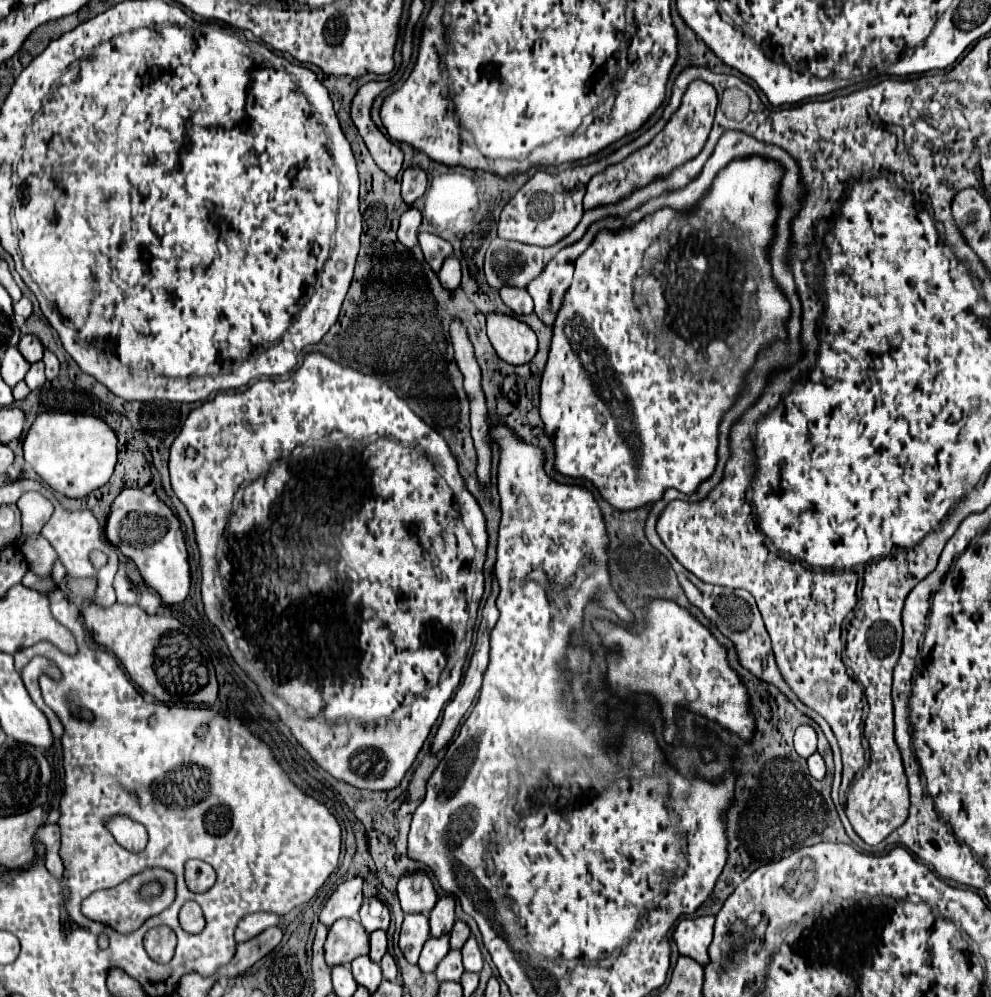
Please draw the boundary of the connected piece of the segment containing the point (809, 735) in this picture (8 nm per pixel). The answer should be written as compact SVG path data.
M808 724L800 726L794 734L794 748L802 758L808 758L816 752L816 730Z

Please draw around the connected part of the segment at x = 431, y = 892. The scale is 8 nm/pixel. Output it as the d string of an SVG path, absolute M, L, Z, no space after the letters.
M424 870L404 874L396 890L404 914L428 914L438 900L434 884Z

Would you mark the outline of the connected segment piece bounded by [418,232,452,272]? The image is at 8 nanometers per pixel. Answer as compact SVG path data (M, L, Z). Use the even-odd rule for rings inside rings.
M422 232L422 234L418 236L418 242L420 242L420 248L422 248L422 252L424 252L426 262L432 266L434 272L438 272L440 266L442 266L442 262L444 262L444 258L452 254L450 244L448 244L446 240L442 240L440 236L436 236L436 234L426 234L426 232Z

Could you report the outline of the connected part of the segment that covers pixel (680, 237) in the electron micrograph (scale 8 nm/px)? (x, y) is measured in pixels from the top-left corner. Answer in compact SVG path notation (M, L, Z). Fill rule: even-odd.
M746 156L746 158L744 158L744 160L740 160L740 158L736 158L736 160L732 160L732 162L730 162L730 164L726 164L726 166L724 166L724 168L722 168L722 170L720 170L720 172L718 172L718 176L716 176L716 178L714 178L714 182L712 182L712 186L710 186L710 190L708 190L708 194L706 194L706 196L704 196L704 198L702 198L702 200L700 200L700 202L702 202L702 212L698 212L698 208L694 208L694 210L690 210L690 212L674 212L674 210L672 210L672 208L660 208L660 210L658 210L658 212L654 212L654 214L650 214L650 216L646 216L646 218L642 218L642 220L640 220L640 222L636 222L636 224L632 224L632 226L630 226L630 228L628 228L628 226L624 226L624 228L620 228L620 230L614 230L614 232L612 232L612 230L606 230L606 228L604 228L604 230L600 230L600 232L598 232L598 234L596 234L596 238L594 238L594 240L592 240L592 244L590 244L590 246L588 246L588 248L586 248L586 252L584 252L584 254L580 254L580 256L578 256L578 258L576 258L576 262L574 262L574 278L572 278L572 284L570 284L570 288L568 288L568 290L566 290L566 294L564 294L564 300L562 300L562 308L560 308L560 312L558 312L558 316L556 316L556 322L554 322L554 336L552 336L552 344L550 344L550 354L548 354L548 362L546 362L546 366L544 366L544 372L542 372L542 382L540 382L540 418L542 418L542 422L544 422L544 432L546 432L546 436L548 436L548 438L550 438L550 440L552 440L552 442L554 442L554 450L556 450L556 456L554 456L554 470L556 470L556 472L558 472L558 474L562 474L562 476L568 476L568 478L580 478L580 480L588 480L588 482L590 482L590 484L592 484L592 486L594 486L594 488L596 488L596 490L598 490L598 492L600 492L600 496L602 496L602 498L604 498L604 500L606 500L606 502L608 502L608 504L610 504L610 506L612 506L612 508L616 508L616 510L636 510L636 508L642 508L642 506L646 506L646 504L654 504L654 502L658 502L658 500L662 500L662 496L664 496L664 492L666 492L666 490L668 490L668 488L676 488L676 490L678 490L678 492L682 492L682 494L688 494L688 496L690 496L690 494L696 494L696 492L698 492L698 488L700 488L700 484L702 484L702 482L704 482L704 480L708 480L708 478L710 478L710 476L712 476L712 474L714 474L714 470L716 470L716 464L718 464L718 426L720 426L720 422L722 422L722 418L724 418L724 414L726 414L726 412L728 412L728 410L730 410L730 408L732 408L732 406L734 406L734 404L736 404L736 400L738 400L738 398L740 398L740 394L742 394L742 392L744 392L744 379L742 379L742 378L745 378L745 376L746 376L746 374L747 374L747 373L748 373L748 372L749 372L749 371L750 371L750 369L751 369L751 368L752 368L752 364L754 364L754 362L756 362L756 356L758 356L758 352L760 352L760 350L764 350L764 348L768 348L768 346L770 346L770 344L774 344L774 342L778 342L778 340L786 340L786 332L788 332L788 328L786 328L786 324L788 324L788 320L790 320L790 302L788 302L788 298L786 298L786 296L784 296L784 292L782 292L782 290L780 290L780 286L778 286L778 284L776 284L776 280L774 280L774 278L772 278L772 266L770 266L770 258L768 258L768 256L770 256L770 242L772 242L772 240L774 240L774 234L776 234L776 220L778 220L778 212L780 212L780 200L778 200L778 194L780 194L780 184L782 184L782 178L784 178L784 172L782 172L782 166L780 166L780 164L776 164L776 160L770 160L770 158L762 158L762 156ZM698 214L700 214L700 216L702 216L702 218L704 218L704 220L730 220L730 222L732 222L732 224L738 224L738 230L742 230L742 232L750 232L750 236L748 236L748 240L750 240L750 242L752 242L752 248L754 248L754 264L758 264L758 274L756 274L756 280L758 280L758 286L756 286L756 288L754 288L754 292L752 292L752 296L750 296L750 294L742 294L742 292L746 292L746 290L750 290L750 284L746 284L746 276L744 276L744 274L740 274L740 272L742 272L742 270L744 270L744 266L746 266L746 262L744 262L744 260L742 260L742 258L738 258L738 254L736 254L736 252L732 252L732 248L730 248L730 244L728 244L728 238L726 238L726 232L724 232L724 230L722 230L722 226L720 226L720 224L710 224L710 226L708 226L708 224L706 224L706 222L702 222L702 226L700 226L700 228L696 228L696 226L694 226L694 224L696 224L696 222L698 222L698 220L702 220L702 218L700 218L700 216L698 216ZM662 356L676 356L676 358L678 358L678 362L680 362L680 366L682 366L682 368L692 368L692 366L694 366L694 364L700 364L700 360L702 360L702 368L700 368L700 370L708 370L708 372L714 372L714 370L716 370L716 368L720 368L720 366L726 366L726 364L728 364L728 358L730 358L730 368L728 368L728 370L726 370L726 374L724 374L724 378L722 378L722 382L712 382L712 380L702 380L702 378L698 378L698 376L692 376L692 374L680 374L680 372L670 372L670 368L668 368L668 364L664 364L664 358L662 358Z

